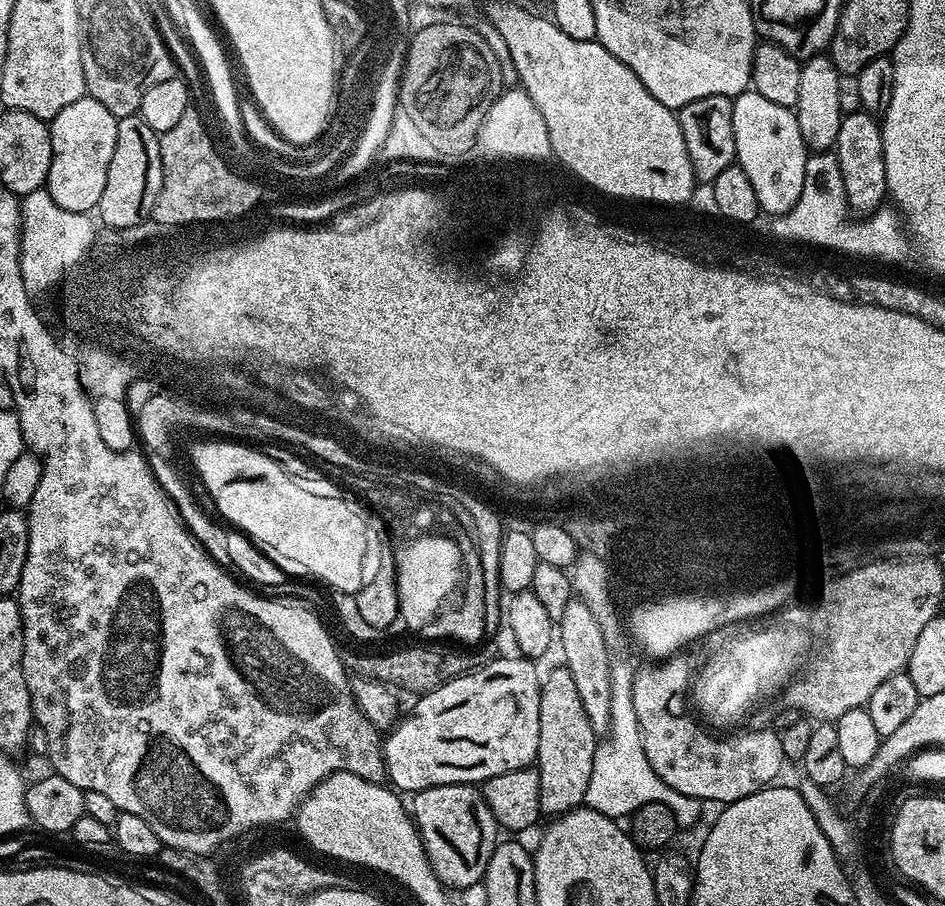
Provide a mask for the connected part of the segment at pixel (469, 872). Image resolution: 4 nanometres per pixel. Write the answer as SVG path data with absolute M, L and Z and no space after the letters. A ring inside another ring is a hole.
M469 784L438 785L415 793L411 800L413 823L441 884L449 889L461 890L482 882L500 836L500 827L483 793Z

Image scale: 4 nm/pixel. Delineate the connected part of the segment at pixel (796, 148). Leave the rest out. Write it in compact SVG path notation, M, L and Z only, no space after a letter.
M745 90L732 100L734 118L735 163L746 170L754 194L758 194L761 213L775 218L784 215L796 205L802 194L806 162L810 149L804 143L802 130L798 130L795 111L764 98L755 90Z

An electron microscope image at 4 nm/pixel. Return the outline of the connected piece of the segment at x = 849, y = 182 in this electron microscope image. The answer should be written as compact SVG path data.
M863 110L849 112L840 117L840 129L834 145L834 155L842 174L842 186L847 207L851 211L853 208L856 211L853 213L856 214L875 212L888 196L881 127L881 121L873 113Z

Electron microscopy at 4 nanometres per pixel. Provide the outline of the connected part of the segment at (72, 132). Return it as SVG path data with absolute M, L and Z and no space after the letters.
M86 94L78 102L70 102L66 110L58 110L50 122L52 161L46 187L62 210L88 214L99 205L102 190L106 190L106 170L114 158L117 119L102 102Z

